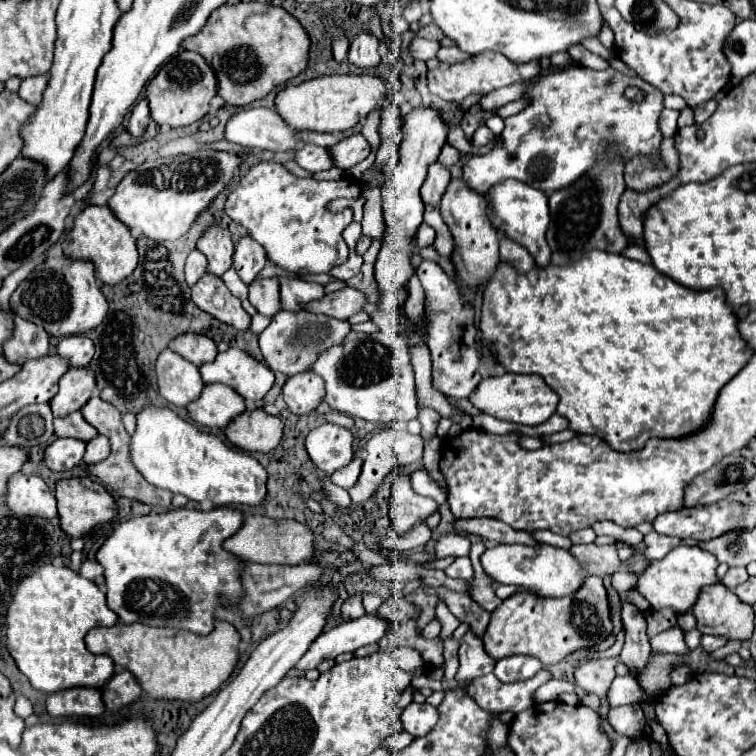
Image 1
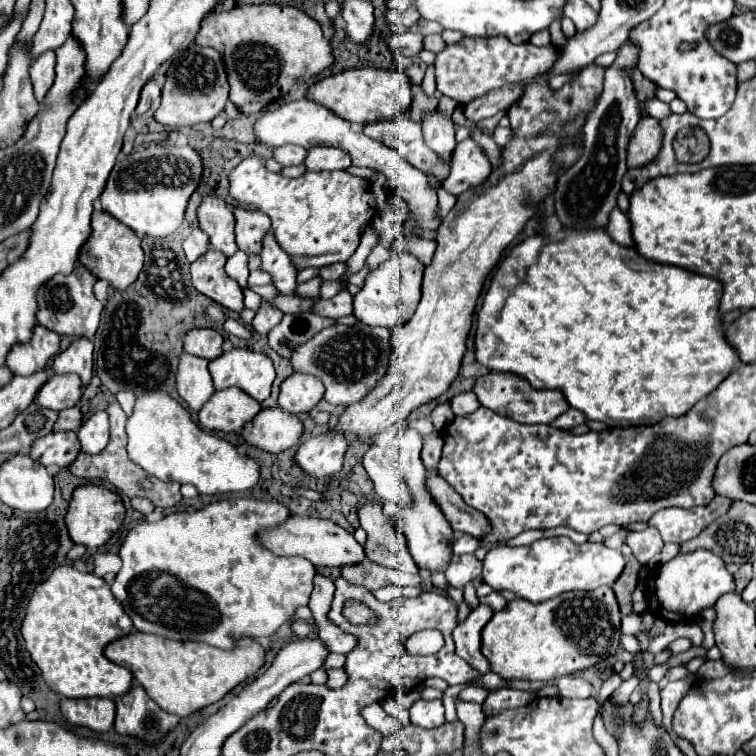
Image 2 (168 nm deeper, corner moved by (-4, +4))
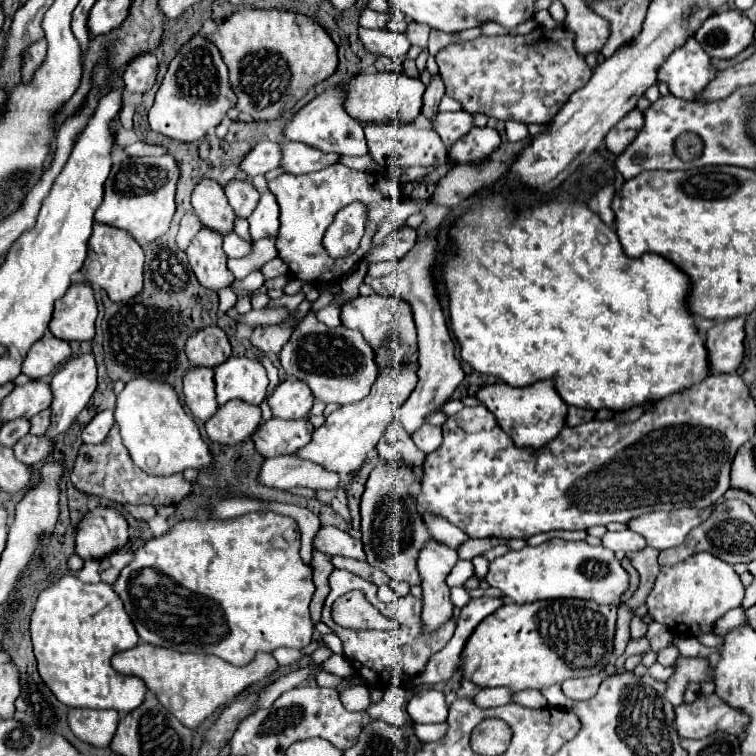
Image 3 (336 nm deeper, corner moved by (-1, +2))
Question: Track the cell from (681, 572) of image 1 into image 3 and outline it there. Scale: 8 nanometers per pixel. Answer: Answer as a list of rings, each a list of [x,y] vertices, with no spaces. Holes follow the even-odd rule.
[[[699,552],[675,566],[661,566],[655,586],[647,598],[647,612],[655,622],[665,624],[673,632],[701,634],[709,632],[715,620],[727,610],[741,606],[743,590],[745,588],[731,564],[715,558],[713,554]]]

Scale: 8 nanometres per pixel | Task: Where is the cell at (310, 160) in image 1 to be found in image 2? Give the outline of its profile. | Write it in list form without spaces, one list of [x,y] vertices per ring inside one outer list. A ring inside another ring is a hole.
[[[294,144],[272,148],[272,152],[274,152],[272,158],[282,166],[296,166],[296,164],[302,164],[306,158],[306,150],[302,150],[302,146],[294,146]]]

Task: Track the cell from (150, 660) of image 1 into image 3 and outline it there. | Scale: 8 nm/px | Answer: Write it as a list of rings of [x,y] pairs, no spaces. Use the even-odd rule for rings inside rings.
[[[139,642],[137,646],[117,652],[111,658],[117,672],[133,674],[141,678],[149,692],[157,696],[157,700],[169,710],[179,722],[187,728],[197,728],[205,718],[209,718],[219,706],[229,704],[237,694],[241,694],[247,686],[263,680],[271,672],[277,670],[277,660],[267,652],[257,652],[255,660],[245,666],[233,666],[219,656],[211,654],[181,654],[175,650],[167,650],[161,646],[151,646],[147,642]]]

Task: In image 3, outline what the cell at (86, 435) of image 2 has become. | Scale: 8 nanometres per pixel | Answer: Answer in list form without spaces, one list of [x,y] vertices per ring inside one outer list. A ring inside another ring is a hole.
[[[103,410],[99,412],[81,432],[81,438],[85,444],[99,444],[107,438],[111,426],[115,424],[115,418],[113,418],[113,410]]]

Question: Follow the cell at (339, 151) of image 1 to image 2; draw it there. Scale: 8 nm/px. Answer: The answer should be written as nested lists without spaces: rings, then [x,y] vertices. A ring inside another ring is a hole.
[[[314,146],[308,150],[304,166],[308,172],[320,170],[346,170],[350,166],[350,156],[344,150],[328,148],[328,146]]]

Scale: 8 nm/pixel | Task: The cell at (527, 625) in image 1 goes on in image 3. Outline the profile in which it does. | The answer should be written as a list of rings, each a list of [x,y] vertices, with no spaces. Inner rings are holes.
[[[565,598],[565,600],[539,600],[539,602],[531,602],[531,604],[515,604],[515,602],[505,602],[495,614],[487,616],[471,634],[471,638],[467,640],[467,646],[463,650],[463,676],[467,680],[471,680],[473,684],[477,684],[479,688],[493,688],[493,686],[505,686],[513,692],[517,690],[525,690],[525,688],[543,688],[543,686],[551,686],[551,684],[561,684],[567,678],[587,678],[593,674],[599,674],[605,670],[605,666],[609,664],[611,656],[613,656],[613,636],[615,636],[615,620],[617,620],[617,604],[595,604],[591,600],[579,600],[579,598]]]

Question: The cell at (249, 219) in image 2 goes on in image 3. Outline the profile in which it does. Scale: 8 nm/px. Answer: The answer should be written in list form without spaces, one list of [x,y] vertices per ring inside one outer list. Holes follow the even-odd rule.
[[[233,180],[227,184],[225,194],[229,198],[231,208],[235,210],[237,218],[247,218],[255,210],[255,204],[259,202],[259,192],[253,188],[251,182],[239,182]]]

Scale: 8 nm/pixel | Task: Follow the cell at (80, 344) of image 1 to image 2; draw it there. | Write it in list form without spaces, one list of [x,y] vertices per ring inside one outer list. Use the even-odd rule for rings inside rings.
[[[78,338],[68,346],[68,350],[60,352],[52,362],[54,374],[78,374],[84,388],[92,380],[92,366],[94,366],[94,344],[88,338]]]

